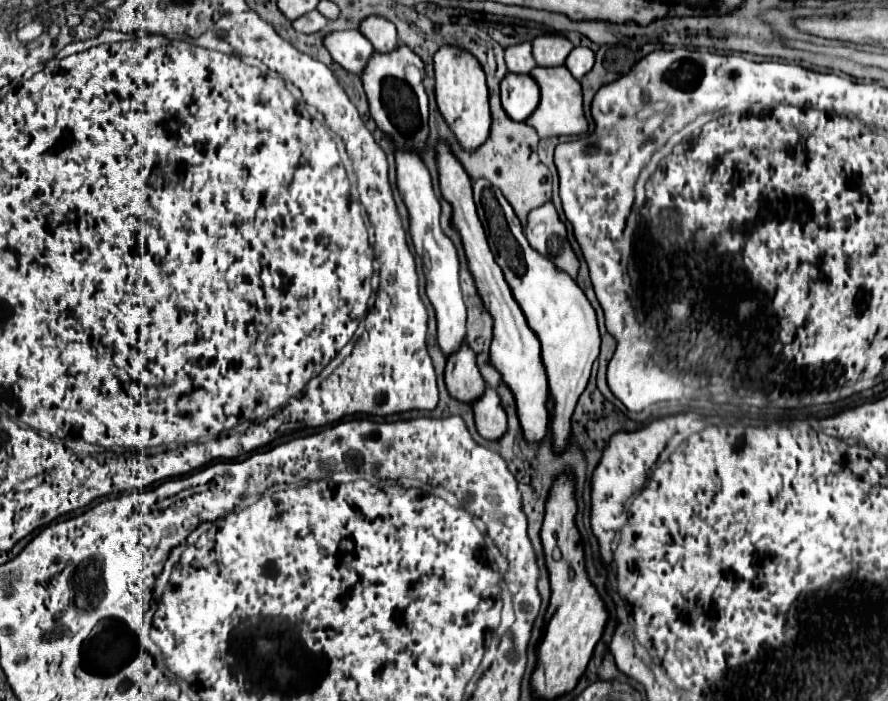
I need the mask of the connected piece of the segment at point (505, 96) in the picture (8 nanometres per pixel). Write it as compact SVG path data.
M513 74L501 82L501 102L509 118L525 122L539 104L539 86L529 74Z

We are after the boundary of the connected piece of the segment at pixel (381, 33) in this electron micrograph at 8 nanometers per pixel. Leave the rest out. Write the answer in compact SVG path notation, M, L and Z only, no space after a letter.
M367 18L361 24L361 34L365 38L369 38L369 42L373 44L373 48L377 52L389 54L389 52L399 48L397 30L391 22L385 22L385 18Z

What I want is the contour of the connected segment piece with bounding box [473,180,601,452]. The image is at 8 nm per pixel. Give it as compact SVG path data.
M477 180L473 184L473 196L493 256L497 258L497 264L501 266L505 280L509 282L513 296L517 298L527 318L529 328L537 334L541 342L541 358L549 378L549 392L555 402L551 428L553 436L557 438L557 452L561 452L571 432L573 410L581 392L587 386L591 366L599 356L601 338L597 330L595 310L583 290L567 274L561 274L545 256L537 254L529 246L519 218L515 216L511 204L505 200L501 190L489 186L489 182L485 180Z

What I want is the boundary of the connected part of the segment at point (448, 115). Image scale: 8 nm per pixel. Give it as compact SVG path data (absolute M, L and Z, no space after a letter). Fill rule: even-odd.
M443 46L435 54L435 96L439 110L453 130L455 138L459 140L461 148L467 152L477 150L485 144L491 130L491 110L489 110L489 96L487 96L487 84L481 64L475 56L469 52L463 52L461 48Z

